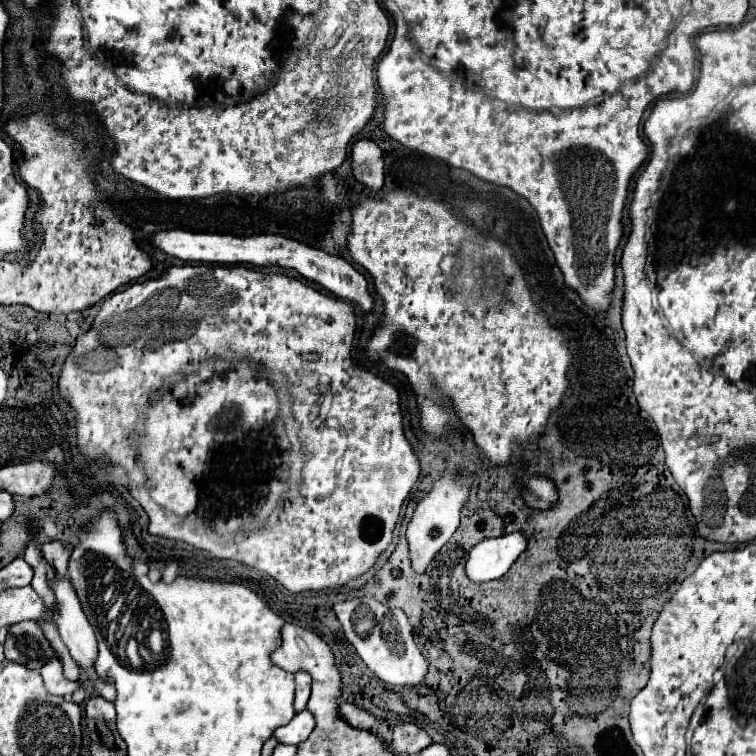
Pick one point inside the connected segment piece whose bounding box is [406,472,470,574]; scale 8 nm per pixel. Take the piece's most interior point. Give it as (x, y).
(436, 518)

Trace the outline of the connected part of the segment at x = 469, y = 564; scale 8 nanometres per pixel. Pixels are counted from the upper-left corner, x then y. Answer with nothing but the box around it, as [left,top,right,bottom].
[466,532,528,582]

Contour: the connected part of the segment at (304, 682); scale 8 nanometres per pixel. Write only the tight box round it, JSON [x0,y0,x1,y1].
[294,672,310,712]

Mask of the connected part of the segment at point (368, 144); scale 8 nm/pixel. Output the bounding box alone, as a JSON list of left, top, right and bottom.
[352,140,384,192]

